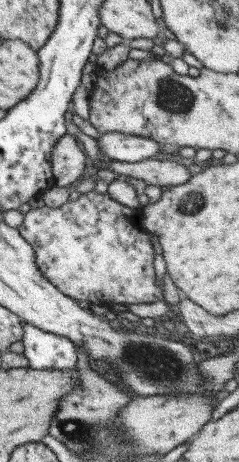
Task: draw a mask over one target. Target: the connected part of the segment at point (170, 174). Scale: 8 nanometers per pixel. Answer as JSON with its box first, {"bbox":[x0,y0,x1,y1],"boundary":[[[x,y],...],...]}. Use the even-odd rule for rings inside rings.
{"bbox":[100,157,192,186],"boundary":[[[103,157],[100,159],[103,159],[108,169],[118,176],[137,178],[147,185],[178,186],[178,184],[186,184],[192,176],[184,165],[166,159],[144,159],[135,163],[118,162]]]}

